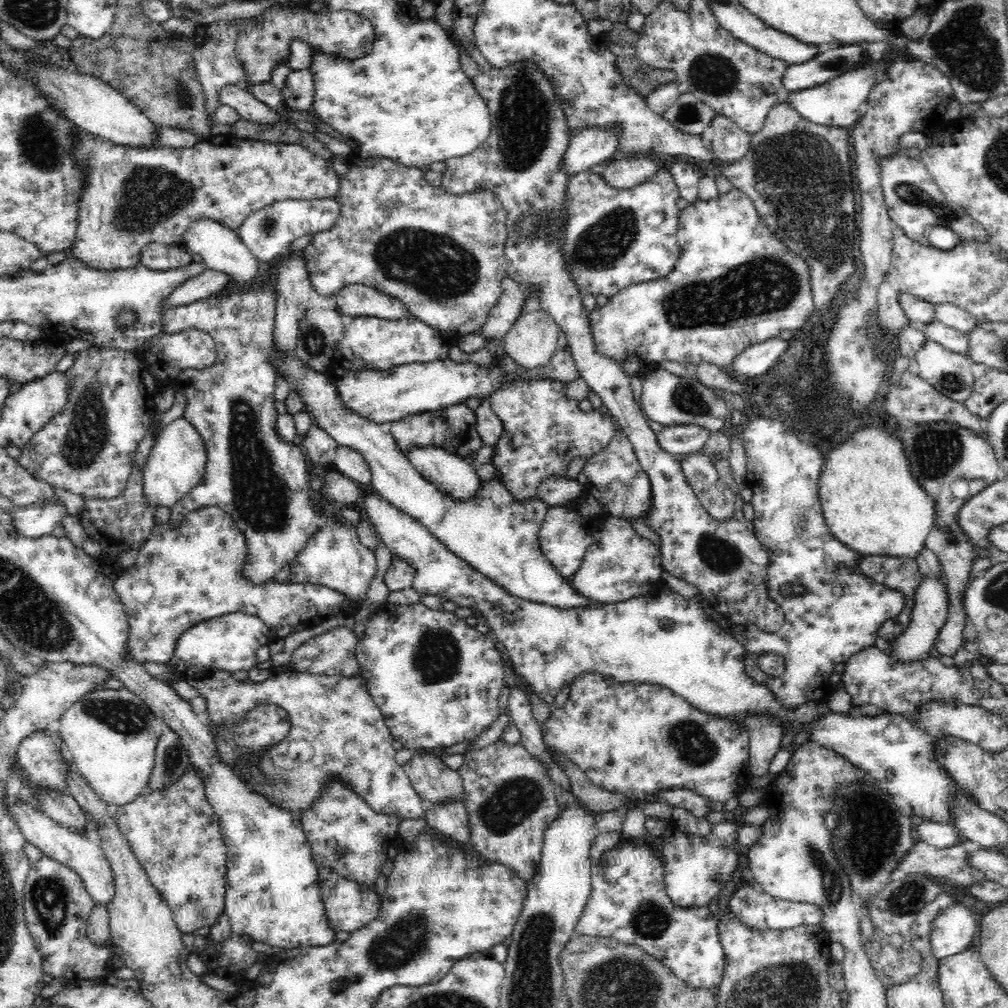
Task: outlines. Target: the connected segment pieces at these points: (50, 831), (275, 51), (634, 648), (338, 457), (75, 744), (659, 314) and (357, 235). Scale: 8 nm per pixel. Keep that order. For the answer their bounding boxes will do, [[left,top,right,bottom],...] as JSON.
[[10,797,115,904],[235,3,375,86],[362,493,794,724],[332,445,371,484],[59,688,166,808],[590,186,815,378],[303,156,507,337]]

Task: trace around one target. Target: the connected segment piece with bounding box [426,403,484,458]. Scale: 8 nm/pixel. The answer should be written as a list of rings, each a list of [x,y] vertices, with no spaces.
[[[449,405],[426,414],[444,420],[445,426],[449,427],[449,436],[445,437],[440,447],[450,454],[466,458],[484,446],[484,441],[476,432],[476,412],[466,405]]]

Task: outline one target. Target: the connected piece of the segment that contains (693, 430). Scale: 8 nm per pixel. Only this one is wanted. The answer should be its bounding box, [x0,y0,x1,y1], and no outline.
[656,425,709,454]

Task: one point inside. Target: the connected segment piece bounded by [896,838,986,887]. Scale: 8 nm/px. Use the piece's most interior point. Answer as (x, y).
(953, 862)

